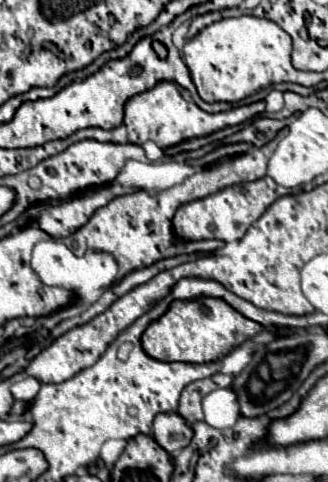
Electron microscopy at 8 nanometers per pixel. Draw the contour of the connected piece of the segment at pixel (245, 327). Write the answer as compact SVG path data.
M204 299L204 301L174 301L170 309L142 335L144 351L158 361L186 361L186 363L208 363L218 361L234 347L242 345L246 339L266 331L258 327L258 323L250 323L250 319L242 319L238 311L234 311L222 299Z

